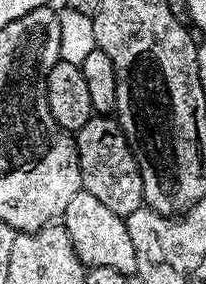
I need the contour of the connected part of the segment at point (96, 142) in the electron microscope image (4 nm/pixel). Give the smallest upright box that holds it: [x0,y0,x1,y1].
[73,113,144,217]

